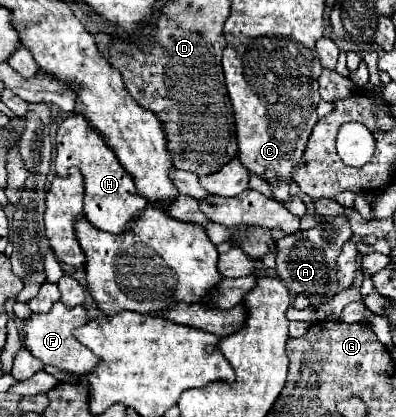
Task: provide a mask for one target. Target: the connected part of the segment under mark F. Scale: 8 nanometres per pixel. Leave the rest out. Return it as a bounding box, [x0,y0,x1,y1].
[23,302,97,376]

